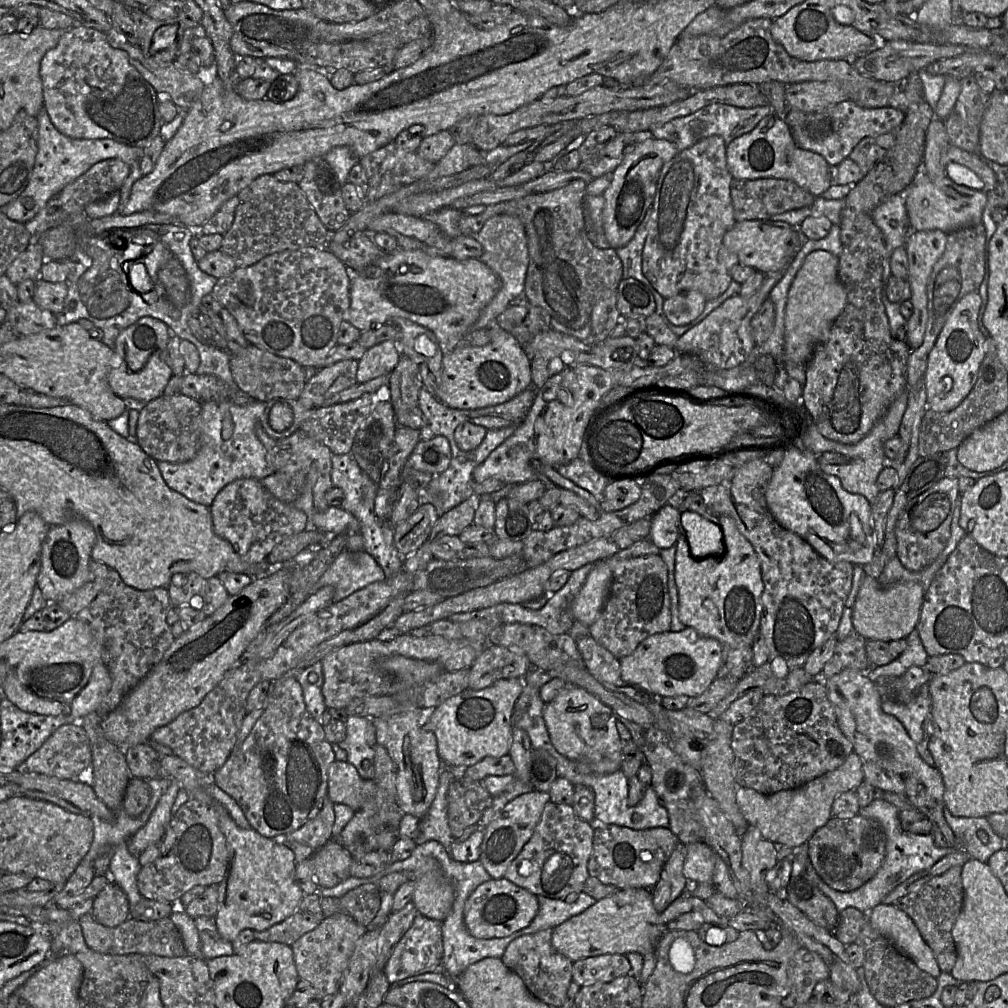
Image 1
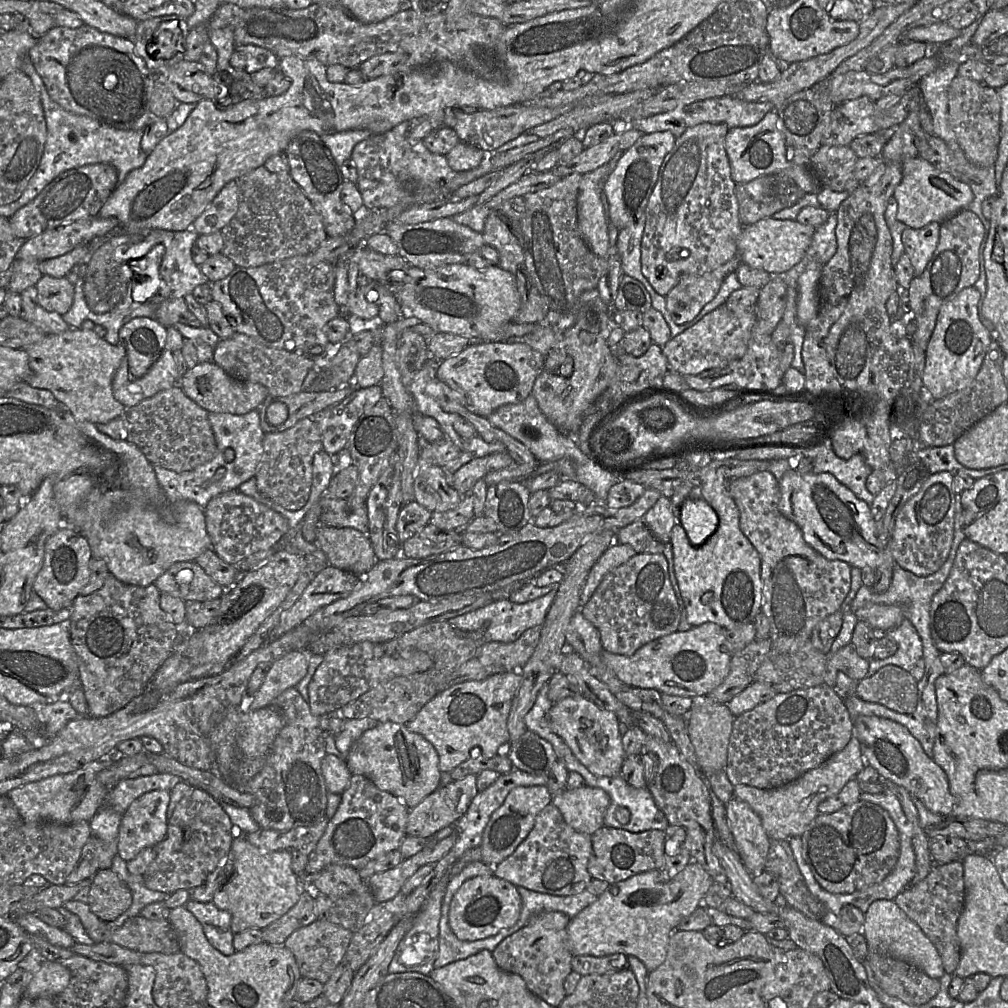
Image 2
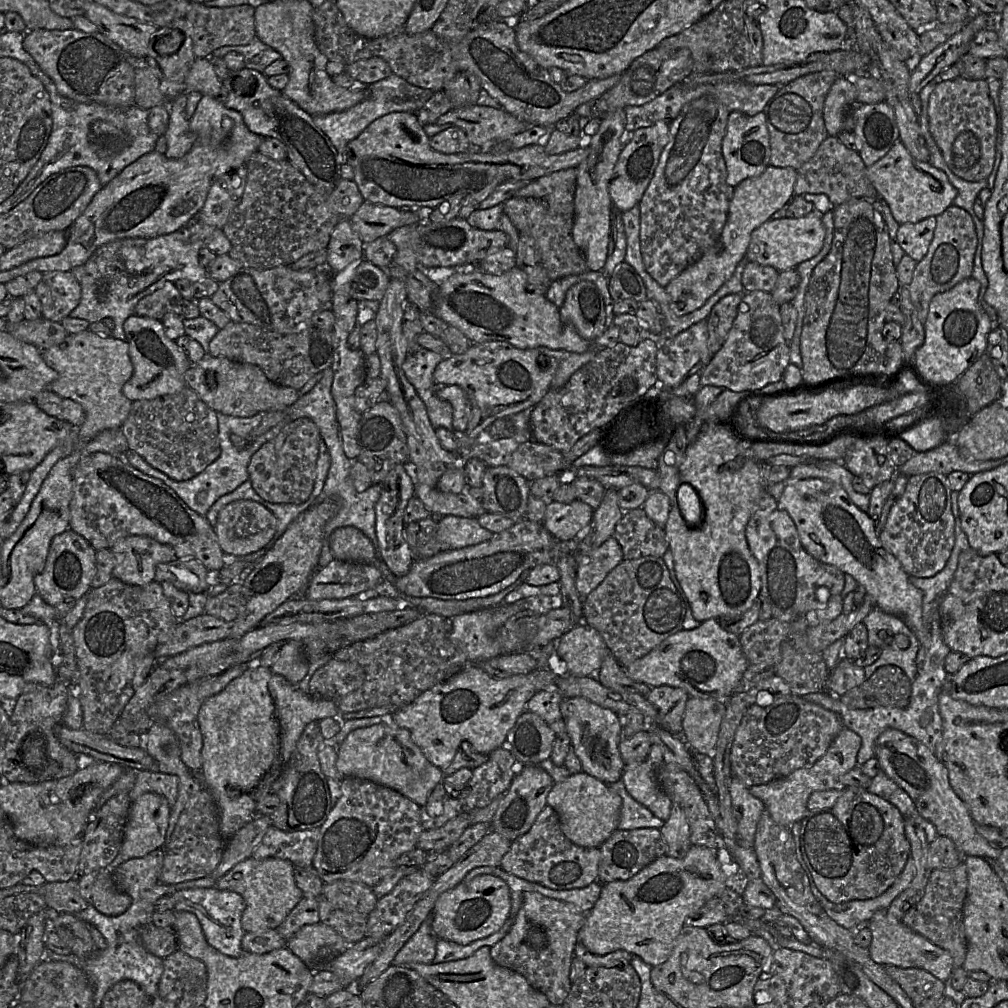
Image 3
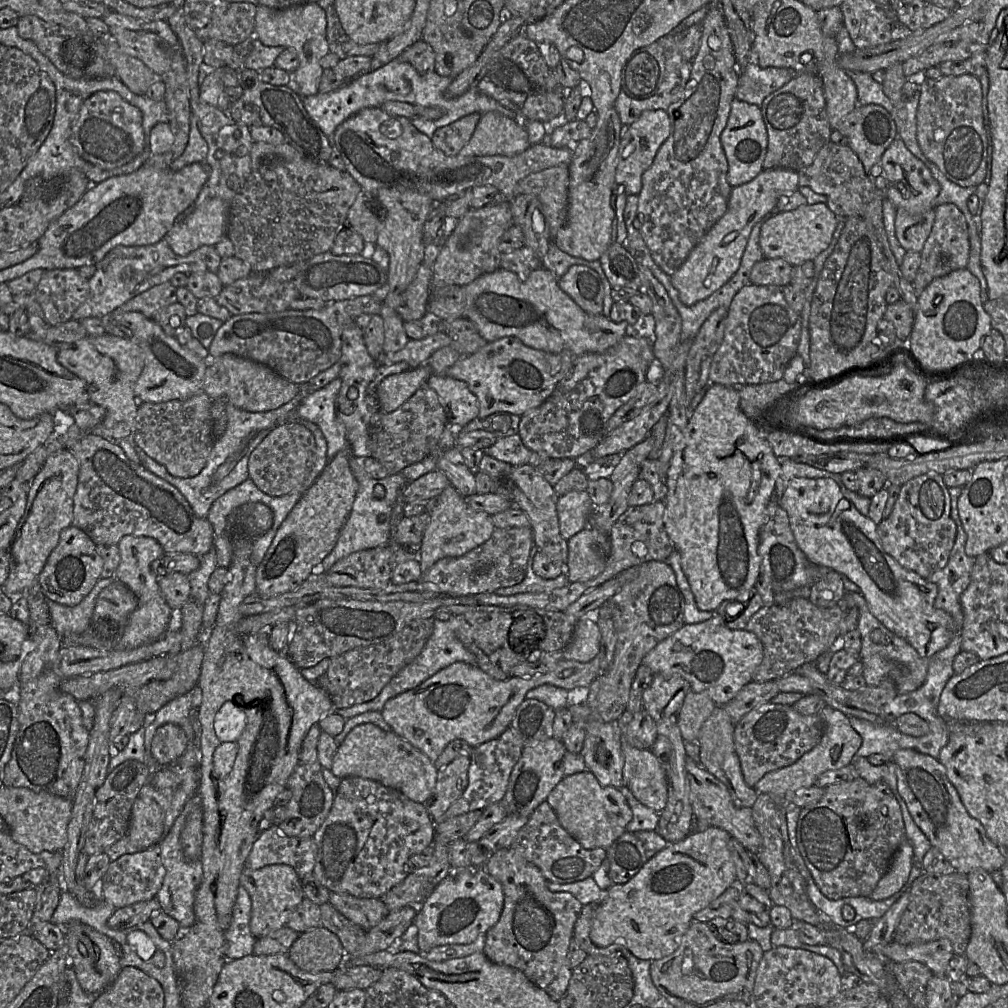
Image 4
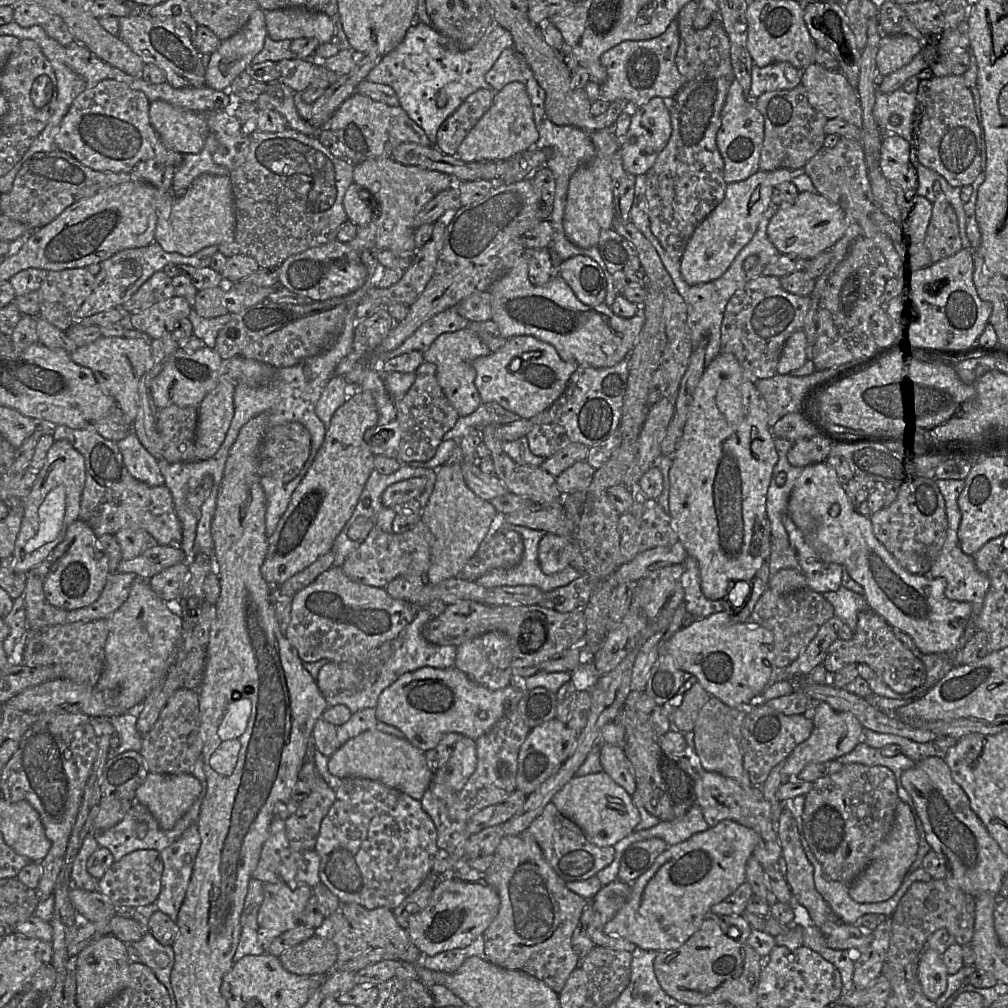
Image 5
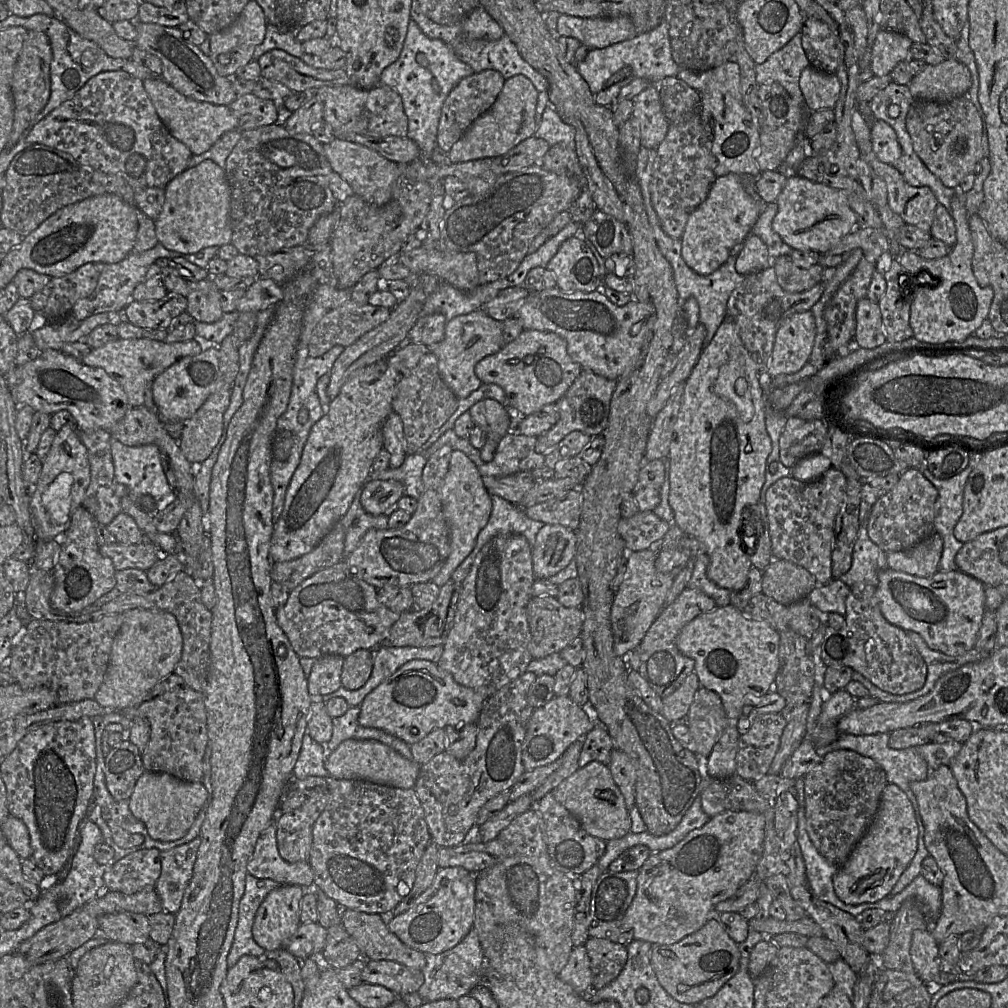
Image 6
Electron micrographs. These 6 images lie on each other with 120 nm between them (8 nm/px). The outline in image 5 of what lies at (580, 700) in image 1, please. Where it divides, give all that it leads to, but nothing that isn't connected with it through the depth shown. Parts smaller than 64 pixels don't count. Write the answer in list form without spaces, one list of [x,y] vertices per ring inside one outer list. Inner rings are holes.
[[[603,742],[600,747],[600,762],[603,771],[629,795],[636,790],[632,765],[620,747]]]

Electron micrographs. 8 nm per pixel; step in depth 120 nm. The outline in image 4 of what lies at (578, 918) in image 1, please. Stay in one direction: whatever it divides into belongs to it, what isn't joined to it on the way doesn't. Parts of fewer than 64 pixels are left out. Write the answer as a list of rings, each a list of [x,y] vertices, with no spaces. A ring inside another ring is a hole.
[[[708,827],[700,832],[691,832],[683,840],[668,844],[664,849],[659,851],[648,862],[646,862],[639,872],[628,882],[624,884],[613,884],[608,890],[604,891],[602,899],[596,905],[590,930],[591,941],[598,947],[607,947],[611,944],[621,944],[625,946],[631,954],[642,960],[654,961],[674,953],[679,946],[681,938],[694,920],[695,914],[707,907],[737,880],[736,867],[732,858],[732,853],[729,849],[731,837],[732,836],[726,830],[718,827]]]

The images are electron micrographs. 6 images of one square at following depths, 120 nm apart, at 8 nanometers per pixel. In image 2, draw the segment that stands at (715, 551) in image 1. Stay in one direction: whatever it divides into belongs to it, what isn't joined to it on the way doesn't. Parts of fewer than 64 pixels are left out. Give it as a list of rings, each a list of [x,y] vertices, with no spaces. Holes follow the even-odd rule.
[[[701,496],[690,497],[681,505],[680,524],[685,529],[690,543],[701,546],[717,530],[719,518]]]

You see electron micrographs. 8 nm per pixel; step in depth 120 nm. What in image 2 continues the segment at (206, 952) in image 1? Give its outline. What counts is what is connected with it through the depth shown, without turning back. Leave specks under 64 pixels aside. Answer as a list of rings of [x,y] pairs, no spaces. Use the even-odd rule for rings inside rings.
[[[189,899],[184,905],[203,926],[204,933],[210,944],[224,955],[236,952],[233,945],[234,933],[231,930],[232,915],[219,909],[213,901],[199,902]]]

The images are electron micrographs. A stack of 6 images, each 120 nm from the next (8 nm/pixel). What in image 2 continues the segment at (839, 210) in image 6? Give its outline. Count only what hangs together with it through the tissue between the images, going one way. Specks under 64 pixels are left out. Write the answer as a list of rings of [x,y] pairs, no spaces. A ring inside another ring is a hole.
[[[764,218],[745,225],[736,240],[741,262],[753,268],[762,269],[771,276],[781,275],[801,260],[811,243],[815,229],[812,226],[800,224],[796,220],[773,218]]]

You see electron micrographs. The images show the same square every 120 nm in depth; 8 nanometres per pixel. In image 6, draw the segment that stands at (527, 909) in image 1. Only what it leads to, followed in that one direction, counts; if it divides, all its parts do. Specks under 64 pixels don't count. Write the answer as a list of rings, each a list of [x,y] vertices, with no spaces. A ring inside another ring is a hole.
[[[463,867],[439,868],[432,884],[413,905],[387,922],[403,943],[424,953],[438,954],[457,945],[473,928],[476,879]]]

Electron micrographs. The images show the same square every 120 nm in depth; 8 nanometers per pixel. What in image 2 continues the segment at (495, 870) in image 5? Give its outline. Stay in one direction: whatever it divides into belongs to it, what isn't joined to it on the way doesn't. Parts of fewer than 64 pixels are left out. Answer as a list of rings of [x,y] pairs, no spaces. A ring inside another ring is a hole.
[[[558,911],[535,914],[525,926],[506,937],[492,951],[499,968],[521,976],[530,992],[553,1007],[559,1007],[565,999],[564,981],[572,972],[573,954],[568,947],[566,933],[570,920]]]

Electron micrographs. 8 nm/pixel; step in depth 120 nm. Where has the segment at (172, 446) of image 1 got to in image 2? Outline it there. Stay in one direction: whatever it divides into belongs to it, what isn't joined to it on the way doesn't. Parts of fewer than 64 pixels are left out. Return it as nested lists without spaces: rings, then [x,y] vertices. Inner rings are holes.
[[[179,385],[162,391],[136,406],[126,408],[123,415],[128,442],[135,444],[152,465],[174,472],[190,471],[217,453],[209,412],[185,395]]]

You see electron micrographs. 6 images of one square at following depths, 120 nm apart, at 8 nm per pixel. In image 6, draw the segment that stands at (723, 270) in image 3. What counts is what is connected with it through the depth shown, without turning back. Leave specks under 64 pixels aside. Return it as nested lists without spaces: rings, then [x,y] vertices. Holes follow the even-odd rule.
[[[729,173],[717,177],[706,200],[689,216],[681,237],[681,254],[685,263],[700,275],[709,275],[729,258],[731,250],[744,242],[751,233],[765,207],[764,200],[757,200],[748,193],[743,176]]]

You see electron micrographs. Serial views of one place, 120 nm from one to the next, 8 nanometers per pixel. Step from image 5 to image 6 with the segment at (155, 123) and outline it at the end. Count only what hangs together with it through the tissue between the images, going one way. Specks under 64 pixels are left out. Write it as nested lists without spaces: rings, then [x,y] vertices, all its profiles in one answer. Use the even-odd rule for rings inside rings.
[[[160,76],[143,80],[143,86],[162,123],[192,155],[206,152],[224,133],[238,127],[238,120],[228,106],[196,101],[183,96]]]

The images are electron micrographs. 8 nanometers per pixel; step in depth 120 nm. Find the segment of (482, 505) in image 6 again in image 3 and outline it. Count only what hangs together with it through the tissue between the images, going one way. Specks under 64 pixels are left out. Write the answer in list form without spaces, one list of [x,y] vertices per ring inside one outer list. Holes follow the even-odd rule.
[[[446,515],[437,524],[437,540],[441,551],[478,545],[489,541],[494,534],[483,528],[477,518]]]

